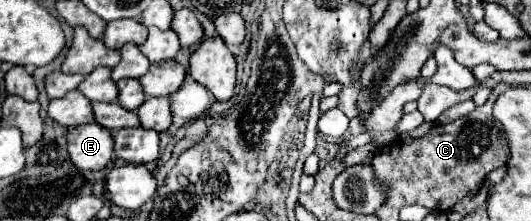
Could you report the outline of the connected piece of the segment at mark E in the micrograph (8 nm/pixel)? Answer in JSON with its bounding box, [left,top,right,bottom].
[67,122,113,170]

